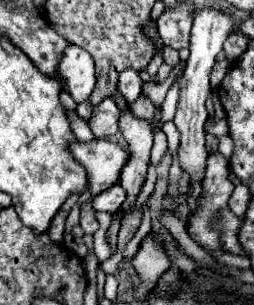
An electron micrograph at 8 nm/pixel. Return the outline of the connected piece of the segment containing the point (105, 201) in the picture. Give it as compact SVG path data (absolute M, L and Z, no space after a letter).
M115 184L113 188L101 192L99 196L93 198L93 208L95 208L95 210L103 210L103 212L113 214L113 212L119 210L121 200L125 200L125 190L123 190L119 184Z

